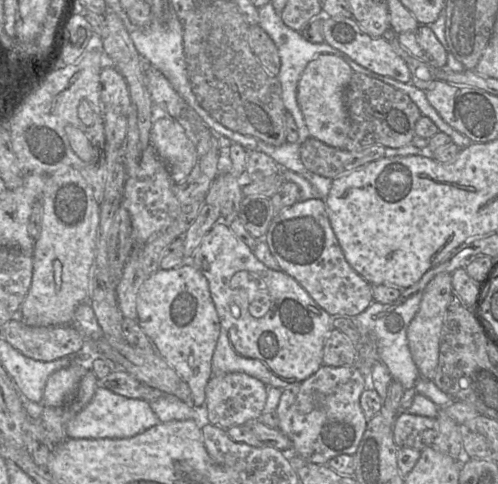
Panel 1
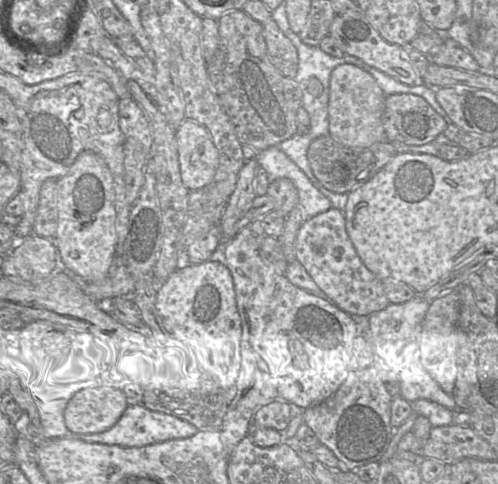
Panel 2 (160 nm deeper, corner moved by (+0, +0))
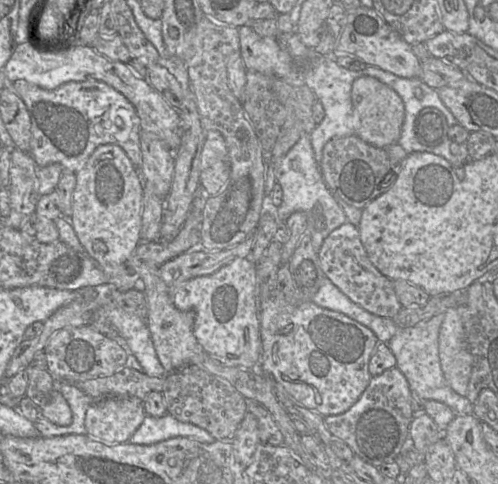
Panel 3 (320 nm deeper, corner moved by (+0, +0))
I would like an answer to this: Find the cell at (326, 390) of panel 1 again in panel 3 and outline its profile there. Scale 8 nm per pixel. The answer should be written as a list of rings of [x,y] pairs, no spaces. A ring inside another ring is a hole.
[[[396,367],[384,371],[378,376],[372,376],[370,382],[358,401],[346,412],[324,417],[327,429],[342,440],[361,460],[379,467],[394,462],[400,455],[405,441],[409,438],[409,424],[416,414],[416,403],[421,404],[413,395],[404,374]]]

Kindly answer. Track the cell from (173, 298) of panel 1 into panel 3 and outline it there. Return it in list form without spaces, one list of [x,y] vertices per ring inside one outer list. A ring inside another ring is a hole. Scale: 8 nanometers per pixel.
[[[236,259],[217,272],[182,282],[171,291],[174,306],[196,314],[193,333],[203,351],[226,365],[257,369],[262,355],[256,263]]]

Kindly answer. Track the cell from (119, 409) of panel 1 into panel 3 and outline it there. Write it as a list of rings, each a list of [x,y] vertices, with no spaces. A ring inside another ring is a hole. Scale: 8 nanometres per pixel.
[[[165,414],[162,417],[146,415],[129,442],[150,445],[175,437],[187,437],[202,443],[212,443],[215,440],[206,430]]]

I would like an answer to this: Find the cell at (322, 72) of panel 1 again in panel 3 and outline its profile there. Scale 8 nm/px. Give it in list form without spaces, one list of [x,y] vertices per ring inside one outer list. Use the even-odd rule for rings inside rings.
[[[363,75],[354,80],[351,99],[357,117],[357,137],[376,147],[397,143],[405,119],[405,109],[402,99],[395,91],[376,78]]]

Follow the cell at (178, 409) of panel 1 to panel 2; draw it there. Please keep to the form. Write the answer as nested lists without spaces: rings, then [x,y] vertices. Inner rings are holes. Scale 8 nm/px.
[[[248,227],[241,228],[230,240],[220,245],[220,260],[230,271],[241,318],[241,363],[234,384],[235,394],[227,406],[219,427],[215,430],[228,450],[244,437],[255,409],[274,399],[285,399],[302,409],[330,398],[350,372],[349,362],[353,344],[361,330],[353,318],[324,300],[293,285],[285,276],[277,274],[260,257],[258,241]]]

